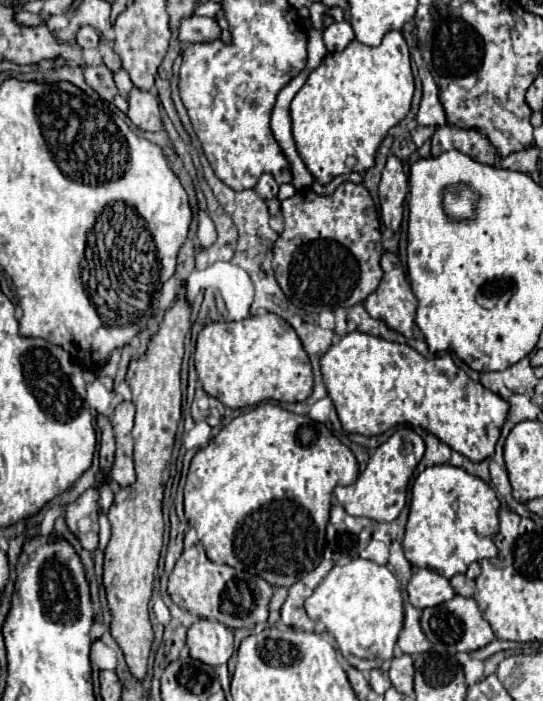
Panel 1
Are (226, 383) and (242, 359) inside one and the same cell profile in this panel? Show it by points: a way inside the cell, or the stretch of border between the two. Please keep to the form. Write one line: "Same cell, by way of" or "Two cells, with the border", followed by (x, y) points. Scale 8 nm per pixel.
Same cell, by way of (228, 369)

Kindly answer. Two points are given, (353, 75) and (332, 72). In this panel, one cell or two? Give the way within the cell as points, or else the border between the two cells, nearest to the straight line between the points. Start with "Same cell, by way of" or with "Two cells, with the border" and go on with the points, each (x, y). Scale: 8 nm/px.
Same cell, by way of (342, 74)

